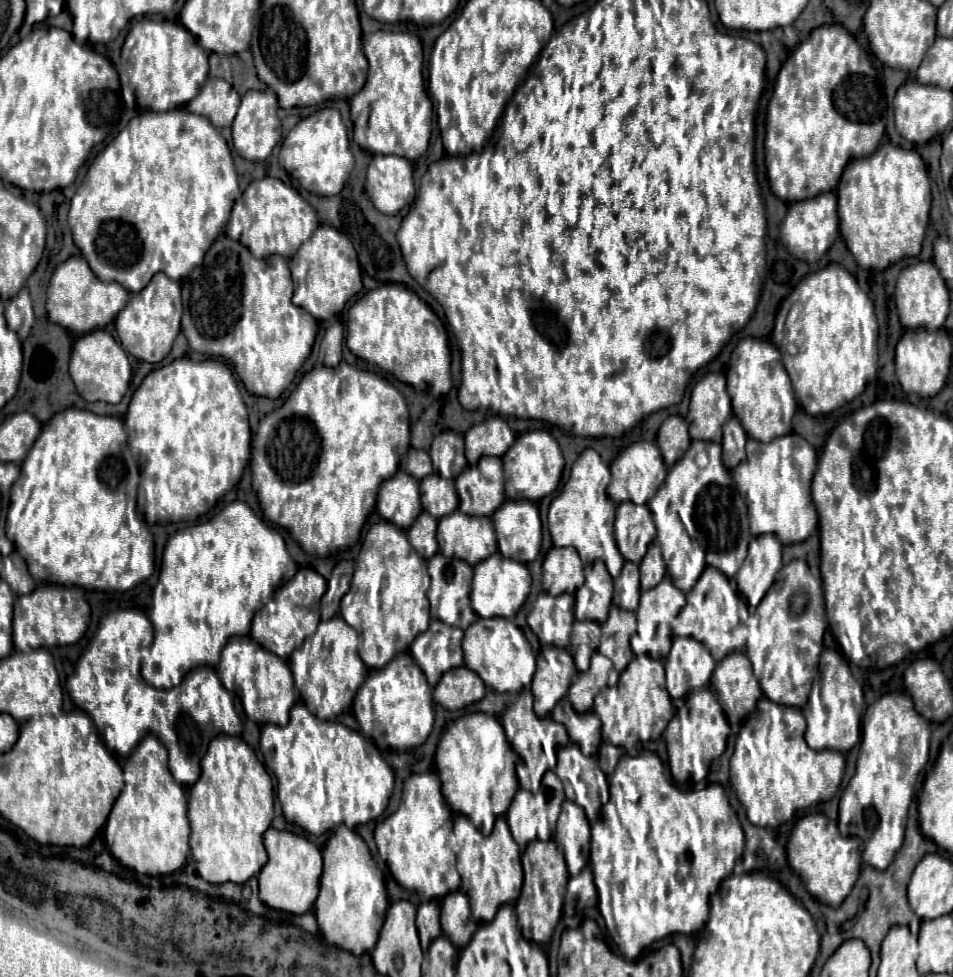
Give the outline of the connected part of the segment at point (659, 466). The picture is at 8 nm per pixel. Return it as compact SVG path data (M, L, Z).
M636 442L628 446L610 466L612 470L612 482L608 486L608 494L614 502L634 502L634 504L646 504L650 498L654 498L656 490L666 478L666 466L660 456L660 450L652 442Z

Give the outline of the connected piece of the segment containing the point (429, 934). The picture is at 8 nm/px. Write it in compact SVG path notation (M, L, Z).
M430 900L430 902L424 902L418 906L416 928L418 928L422 948L426 950L430 946L430 942L442 934L442 930L440 930L440 902L438 900Z

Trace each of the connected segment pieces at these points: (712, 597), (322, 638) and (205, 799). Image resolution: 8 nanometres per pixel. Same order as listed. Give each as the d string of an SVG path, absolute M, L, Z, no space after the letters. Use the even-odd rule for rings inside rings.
M706 566L696 586L686 594L686 606L672 622L676 636L690 636L700 640L712 658L718 662L730 652L740 652L746 646L746 628L738 618L738 594L732 590L728 578L712 566Z
M340 616L320 622L316 634L310 638L308 652L308 680L300 686L300 696L308 710L320 720L334 720L350 708L352 698L366 678L366 666L358 656L358 634Z
M216 736L208 746L208 752L204 754L204 760L200 760L200 766L202 766L202 776L189 788L187 800L188 820L192 828L190 834L192 856L196 860L200 876L206 882L244 884L252 876L256 876L268 860L262 836L270 828L270 822L274 818L272 778L262 766L262 762L256 758L254 750L240 736Z

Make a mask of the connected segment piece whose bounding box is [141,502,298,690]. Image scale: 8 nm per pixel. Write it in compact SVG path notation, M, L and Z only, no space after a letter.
M232 502L220 514L204 524L178 530L164 548L160 578L152 594L150 622L154 624L154 642L143 651L141 674L154 688L174 688L182 682L184 674L196 666L218 666L220 652L232 636L248 636L250 622L272 594L292 580L298 564L290 558L284 538L266 526L246 502Z

